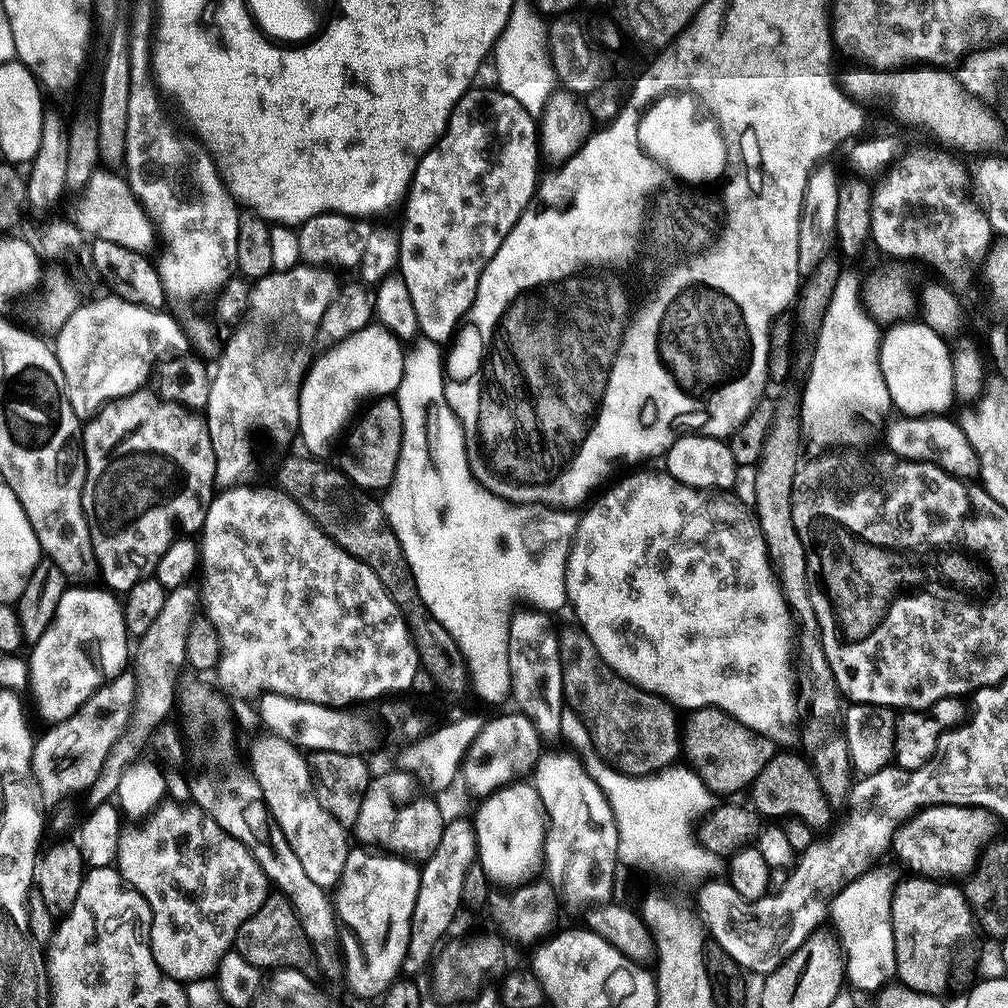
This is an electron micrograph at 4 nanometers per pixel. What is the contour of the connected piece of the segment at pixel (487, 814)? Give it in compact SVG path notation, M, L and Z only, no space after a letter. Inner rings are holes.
M513 782L483 797L479 804L480 809L477 810L476 816L474 815L479 867L483 868L493 885L526 883L536 871L541 871L544 864L544 838L549 821L546 819L545 808L538 790L528 782Z

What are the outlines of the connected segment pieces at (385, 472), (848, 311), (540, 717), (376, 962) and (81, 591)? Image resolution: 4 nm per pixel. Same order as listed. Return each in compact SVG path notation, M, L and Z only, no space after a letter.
M389 394L373 399L359 413L347 436L348 448L356 459L349 468L346 468L347 479L351 483L353 480L360 488L369 488L372 494L389 488L402 450L402 410L398 406L395 395Z
M848 268L841 269L834 286L834 292L825 314L820 322L820 329L817 332L814 343L814 354L810 362L808 376L803 390L800 390L800 426L801 426L801 451L807 459L823 455L828 449L837 447L838 442L844 446L858 446L865 440L866 432L862 425L854 418L853 414L848 412L846 405L840 403L844 397L866 398L868 405L878 408L880 411L889 411L892 405L892 399L889 397L889 391L886 390L885 379L882 378L880 366L880 342L882 334L879 325L875 320L867 318L862 309L859 299L862 287L861 275L854 274Z
M539 610L517 611L508 627L511 699L521 716L530 718L541 741L560 740L566 724L566 701L562 686L562 662L557 633L548 625L549 617Z
M360 850L364 852L349 851L346 858L346 866L342 870L340 880L337 881L334 889L334 916L343 927L338 932L338 948L342 953L342 964L344 960L344 980L348 983L348 988L356 996L373 996L379 998L384 991L394 983L401 975L404 959L408 957L408 943L410 942L410 926L412 925L412 915L414 914L414 902L418 898L418 886L420 885L420 868L411 859L397 856L395 854L381 854L376 850Z
M65 587L58 602L58 610L54 610L54 618L50 626L46 626L46 634L42 634L42 638L31 645L32 657L28 660L26 674L27 687L32 692L32 700L36 703L41 718L48 720L49 725L70 718L70 714L80 709L99 690L101 684L107 684L127 669L124 667L128 664L130 637L128 627L124 625L124 609L121 601L111 591L101 588Z

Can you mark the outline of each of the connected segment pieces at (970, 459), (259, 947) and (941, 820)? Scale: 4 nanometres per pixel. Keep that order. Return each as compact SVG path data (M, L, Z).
M901 415L888 428L887 451L893 452L901 460L921 460L927 464L937 464L944 472L958 476L968 482L979 477L980 458L974 446L970 446L970 438L966 438L963 427L959 423L947 420L947 415L939 416L905 416Z
M270 894L262 902L260 909L250 918L246 918L236 935L234 951L247 964L253 964L261 970L293 968L313 978L319 977L318 974L321 975L322 972L312 942L302 928L294 906L283 894Z
M936 804L932 808L921 809L896 832L891 851L896 852L898 859L908 863L913 873L929 878L964 878L976 871L985 849L997 839L996 824L998 817L985 808L974 808L966 804Z

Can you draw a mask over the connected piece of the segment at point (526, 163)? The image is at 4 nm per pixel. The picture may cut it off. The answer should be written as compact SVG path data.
M473 86L469 88L468 93L454 106L446 130L440 133L439 142L418 162L412 184L408 188L408 195L402 204L402 209L404 208L404 225L401 226L400 232L398 231L398 274L406 282L406 290L410 290L410 302L414 302L416 327L427 340L448 342L453 339L458 325L467 317L468 311L472 308L484 265L490 262L490 258L494 258L494 254L502 246L506 234L510 234L510 230L516 225L520 215L533 203L538 192L538 179L536 180L537 121L524 109L522 102L518 102L518 98L510 98L510 94L500 91L499 87L491 87L479 88L479 86Z

